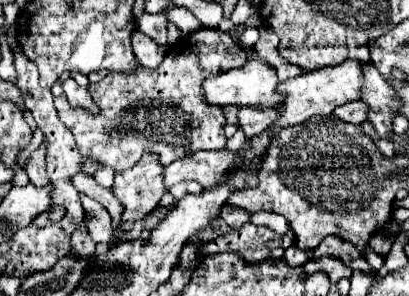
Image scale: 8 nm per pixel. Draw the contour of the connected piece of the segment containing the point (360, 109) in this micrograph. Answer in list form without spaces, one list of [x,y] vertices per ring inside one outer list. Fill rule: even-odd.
[[[347,103],[347,107],[337,107],[333,111],[333,117],[339,117],[341,121],[349,121],[349,123],[365,123],[367,113],[369,107],[365,103]]]

